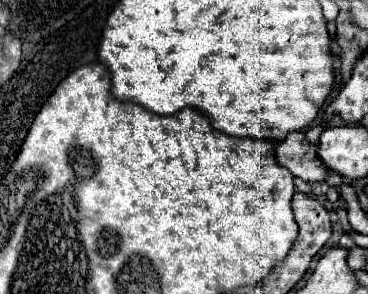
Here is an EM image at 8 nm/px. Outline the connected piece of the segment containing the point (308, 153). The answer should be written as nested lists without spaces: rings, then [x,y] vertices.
[[[291,132],[285,140],[273,144],[275,160],[305,182],[323,182],[325,166],[315,154],[315,146],[303,132]]]

